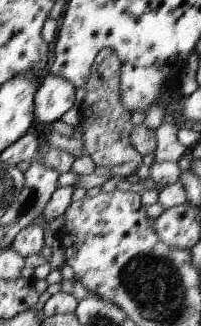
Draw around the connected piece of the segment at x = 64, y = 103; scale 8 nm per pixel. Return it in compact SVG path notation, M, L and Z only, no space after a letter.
M45 72L38 81L36 93L34 93L35 126L51 125L60 119L74 105L74 90L69 81Z

